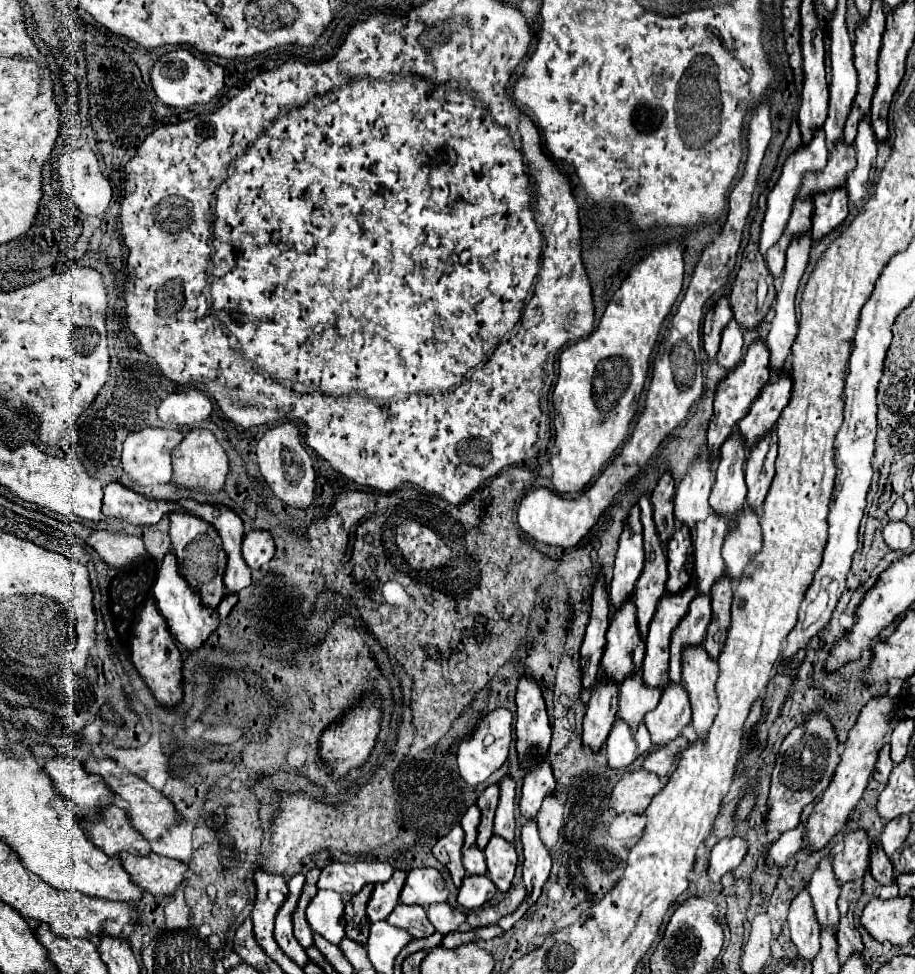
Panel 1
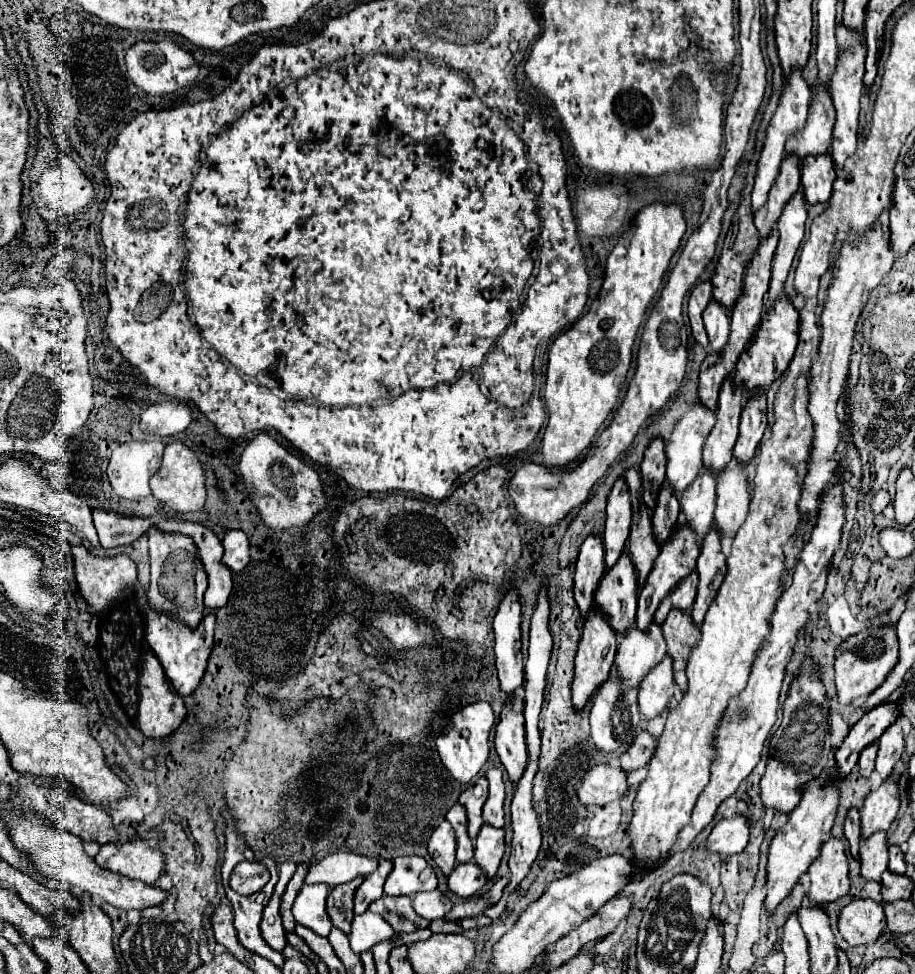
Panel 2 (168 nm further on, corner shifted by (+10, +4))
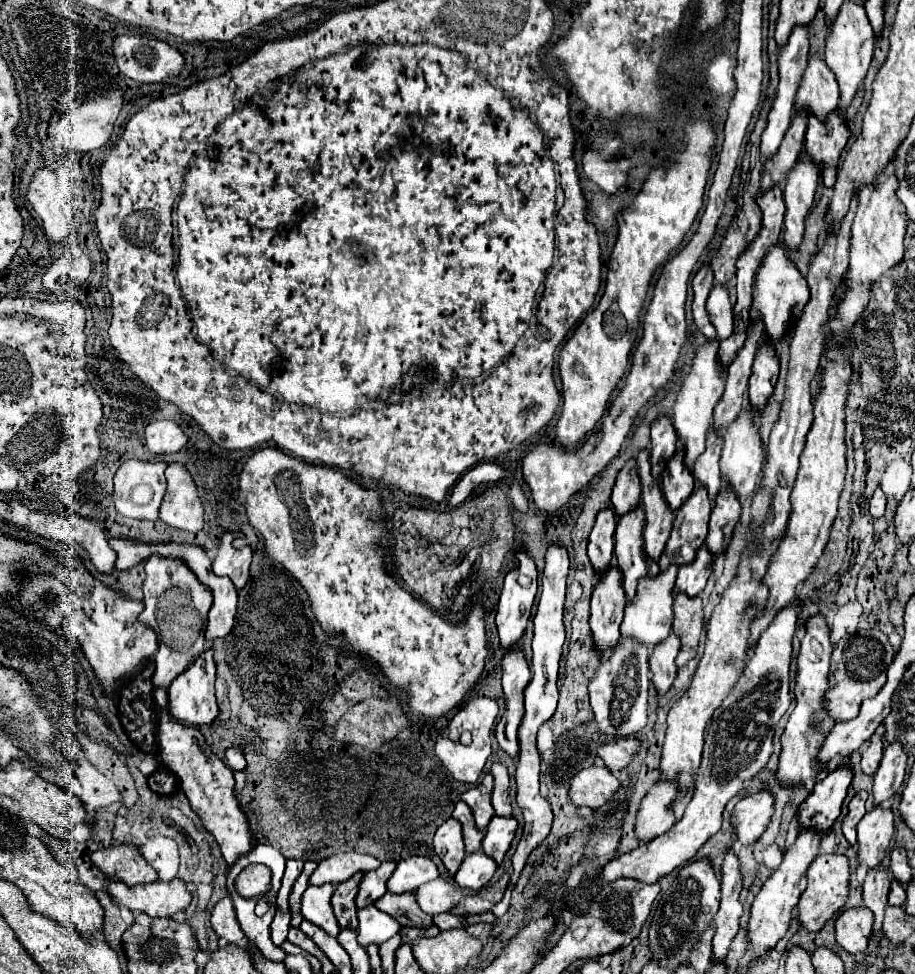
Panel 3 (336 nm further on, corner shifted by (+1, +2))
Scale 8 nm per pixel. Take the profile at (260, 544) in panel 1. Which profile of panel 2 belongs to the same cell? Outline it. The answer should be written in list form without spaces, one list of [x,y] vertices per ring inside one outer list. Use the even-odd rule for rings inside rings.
[[[227,530],[223,536],[223,564],[231,570],[231,572],[241,572],[247,562],[249,562],[249,540],[245,536],[245,532],[241,530]]]

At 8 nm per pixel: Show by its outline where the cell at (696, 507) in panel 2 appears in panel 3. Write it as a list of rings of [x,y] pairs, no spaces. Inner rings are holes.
[[[710,430],[710,440],[706,440],[706,452],[696,460],[692,474],[694,474],[696,482],[708,490],[708,498],[712,504],[716,502],[716,496],[722,488],[720,468],[718,468],[720,454],[722,454],[722,436],[718,436],[718,434],[714,434],[714,430]]]

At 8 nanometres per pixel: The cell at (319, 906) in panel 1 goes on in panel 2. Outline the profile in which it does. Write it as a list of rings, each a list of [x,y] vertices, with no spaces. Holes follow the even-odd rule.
[[[303,884],[299,890],[295,904],[293,904],[293,916],[299,924],[309,926],[313,932],[327,936],[329,930],[333,928],[329,914],[325,910],[325,900],[327,900],[327,886],[325,884]]]

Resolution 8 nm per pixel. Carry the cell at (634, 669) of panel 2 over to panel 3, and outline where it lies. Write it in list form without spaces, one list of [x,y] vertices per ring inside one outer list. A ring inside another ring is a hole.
[[[668,568],[666,572],[660,572],[654,580],[642,580],[642,592],[638,592],[638,600],[634,604],[626,606],[624,620],[620,626],[620,632],[624,638],[634,638],[640,644],[654,648],[662,640],[666,640],[672,632],[672,586],[676,580],[678,568]]]

